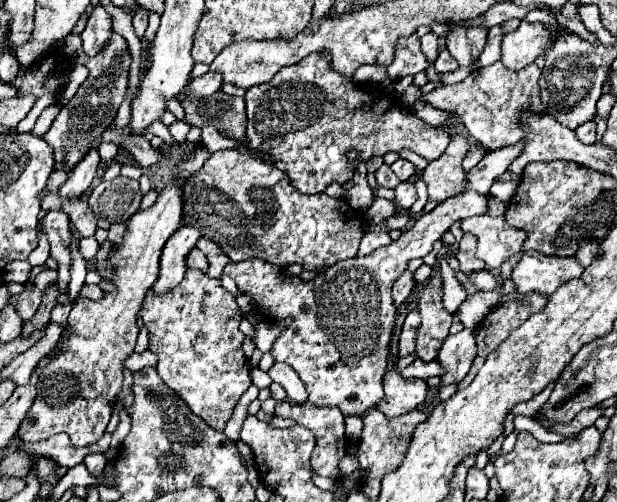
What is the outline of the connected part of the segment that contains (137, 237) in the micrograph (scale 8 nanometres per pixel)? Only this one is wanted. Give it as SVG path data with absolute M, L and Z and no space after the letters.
M207 146L193 148L179 164L177 174L165 184L159 198L147 210L139 210L127 220L123 242L111 250L107 260L95 262L95 270L103 280L109 280L115 290L103 292L103 298L93 302L79 296L69 314L69 338L61 338L49 352L49 364L37 372L37 396L21 422L19 438L25 442L47 440L53 434L69 434L73 446L87 446L97 442L111 420L111 410L123 382L123 360L133 352L137 342L137 312L143 304L145 292L159 276L159 256L169 236L183 220L183 186L195 176L205 160L211 156Z

